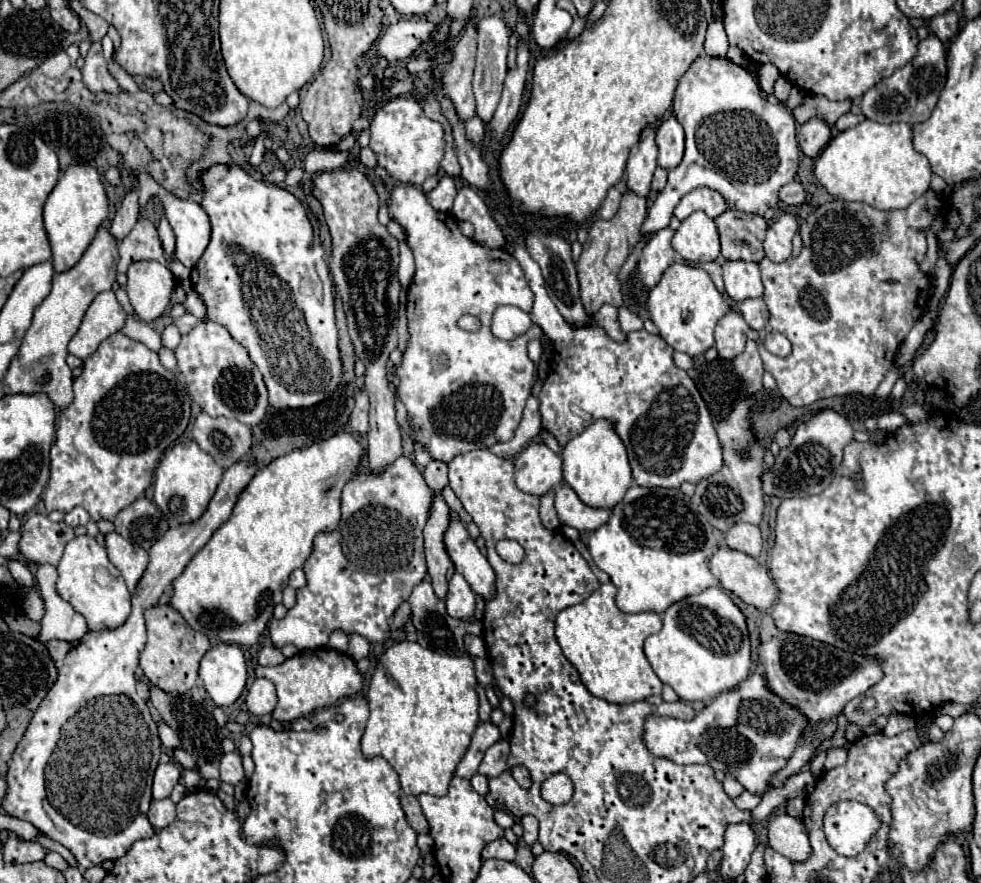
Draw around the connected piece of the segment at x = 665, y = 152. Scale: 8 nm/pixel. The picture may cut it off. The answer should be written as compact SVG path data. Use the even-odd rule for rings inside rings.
M667 116L661 122L661 126L657 128L655 142L659 150L657 164L665 170L675 168L683 158L683 128L675 120L675 116Z

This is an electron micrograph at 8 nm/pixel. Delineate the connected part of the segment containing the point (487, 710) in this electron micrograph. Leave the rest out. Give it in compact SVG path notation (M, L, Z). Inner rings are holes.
M477 686L477 694L479 694L479 716L483 722L489 722L489 716L491 716L491 704L485 696L485 688L483 686Z

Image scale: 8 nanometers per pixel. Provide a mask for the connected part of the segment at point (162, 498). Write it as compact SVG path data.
M189 440L187 444L177 442L171 450L165 452L165 458L155 472L155 504L165 514L171 526L195 522L207 510L207 504L217 490L217 484L221 482L221 476L223 468L211 456L207 456L207 452L203 452L195 444L195 440Z

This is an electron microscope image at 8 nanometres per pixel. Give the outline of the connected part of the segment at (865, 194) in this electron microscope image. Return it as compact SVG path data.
M863 120L855 128L839 132L815 160L815 178L829 194L845 202L865 202L879 210L907 208L929 190L931 164L913 150L913 130L905 122L879 124Z

